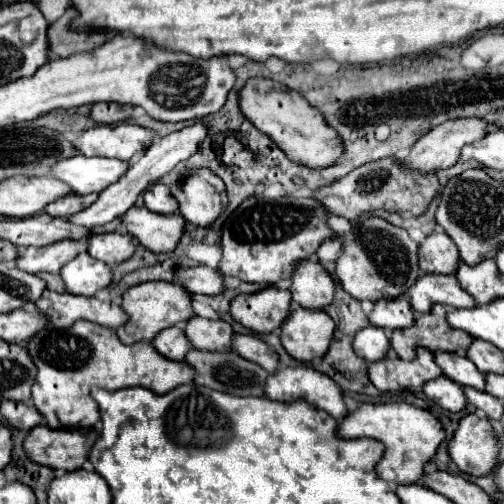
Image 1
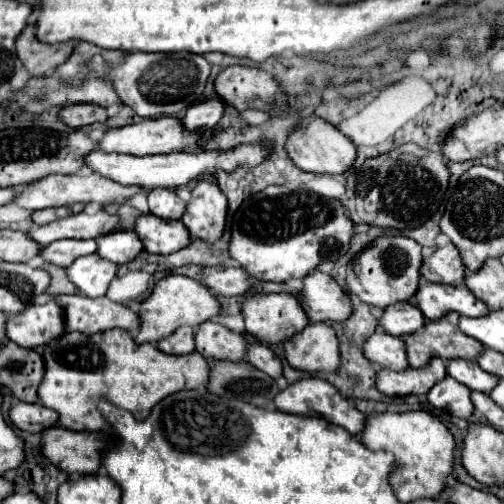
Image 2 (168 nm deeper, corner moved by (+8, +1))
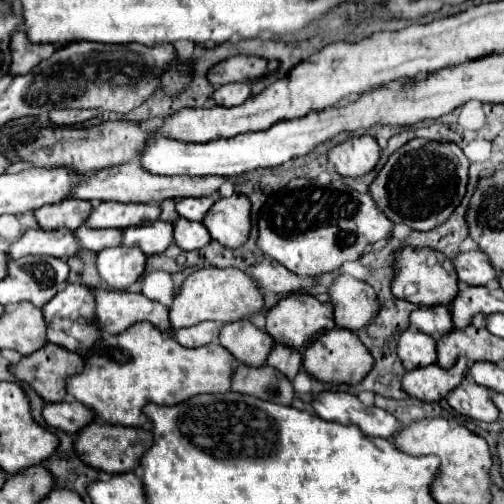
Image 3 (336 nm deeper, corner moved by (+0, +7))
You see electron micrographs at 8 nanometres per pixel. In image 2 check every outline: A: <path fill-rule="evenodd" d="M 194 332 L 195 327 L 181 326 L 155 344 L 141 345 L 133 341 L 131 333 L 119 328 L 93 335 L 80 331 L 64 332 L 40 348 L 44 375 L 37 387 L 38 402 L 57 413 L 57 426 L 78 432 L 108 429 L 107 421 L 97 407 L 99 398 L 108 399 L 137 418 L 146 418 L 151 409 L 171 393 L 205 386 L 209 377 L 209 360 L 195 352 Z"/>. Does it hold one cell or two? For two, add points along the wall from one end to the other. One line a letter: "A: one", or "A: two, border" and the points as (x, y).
A: two, border (154, 344), (168, 354), (177, 355), (194, 352)

